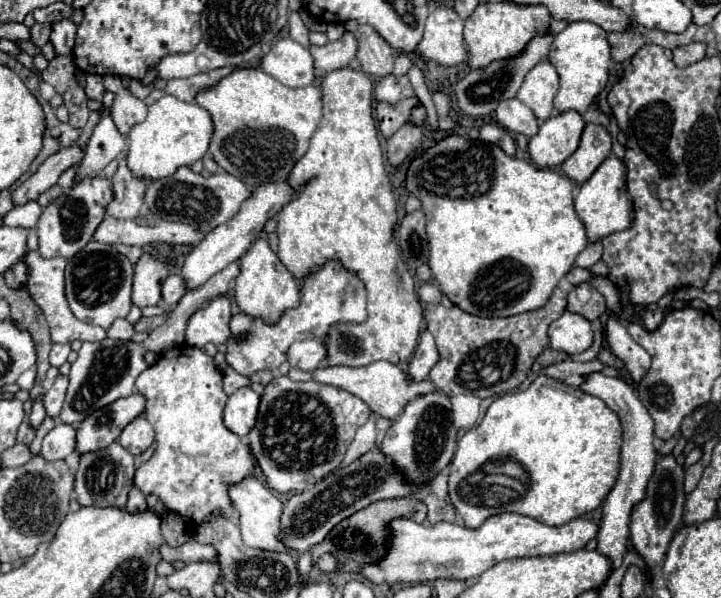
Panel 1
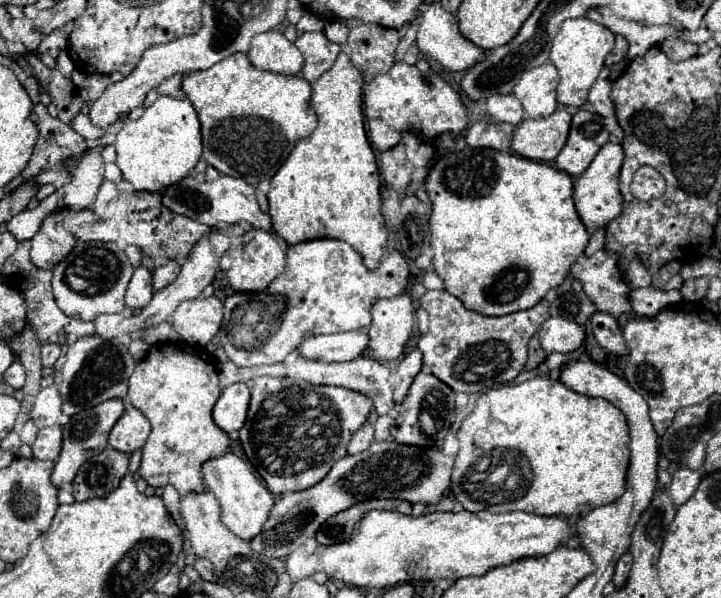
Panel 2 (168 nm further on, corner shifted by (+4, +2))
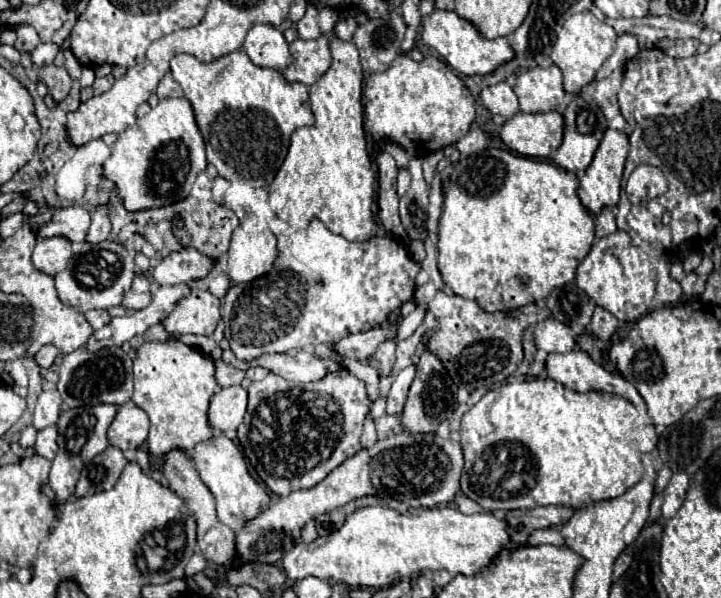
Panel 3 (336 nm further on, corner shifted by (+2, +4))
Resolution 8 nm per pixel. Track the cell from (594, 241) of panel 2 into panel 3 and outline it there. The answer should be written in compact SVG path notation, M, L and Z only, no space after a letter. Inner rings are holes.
M612 208L602 210L600 216L594 218L594 226L596 226L596 238L604 238L616 232L616 216Z

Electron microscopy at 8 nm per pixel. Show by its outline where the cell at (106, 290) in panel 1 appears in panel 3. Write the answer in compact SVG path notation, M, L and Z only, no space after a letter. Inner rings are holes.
M104 240L98 244L90 244L90 242L74 244L72 250L74 256L68 262L68 268L56 276L58 298L66 306L82 314L96 308L108 310L112 306L120 306L126 290L130 290L132 280L136 276L134 254L128 252L120 242L112 242L112 240Z

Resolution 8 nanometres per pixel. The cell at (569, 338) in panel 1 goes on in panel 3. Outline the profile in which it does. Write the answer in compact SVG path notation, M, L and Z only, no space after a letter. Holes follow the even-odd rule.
M548 318L534 326L534 340L536 340L536 348L544 352L566 354L578 346L572 328L554 318Z

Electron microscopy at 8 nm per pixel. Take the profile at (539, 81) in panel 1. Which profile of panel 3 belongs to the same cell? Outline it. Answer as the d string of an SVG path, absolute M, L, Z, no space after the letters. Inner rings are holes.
M558 66L532 68L516 78L514 92L520 100L520 112L536 114L558 110L566 102L562 72Z

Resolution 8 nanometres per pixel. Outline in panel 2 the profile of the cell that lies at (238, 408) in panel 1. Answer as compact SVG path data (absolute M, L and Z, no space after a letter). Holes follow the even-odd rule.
M244 382L226 386L214 406L214 422L224 432L240 430L248 416L248 406L250 406L250 388Z

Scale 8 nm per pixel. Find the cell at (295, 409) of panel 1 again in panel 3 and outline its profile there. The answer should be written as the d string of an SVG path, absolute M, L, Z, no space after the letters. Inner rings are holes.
M348 370L328 374L326 378L310 384L288 382L276 374L268 374L264 380L252 382L248 388L248 412L238 428L238 440L262 482L278 496L286 496L294 490L316 486L336 466L360 450L360 434L370 406L372 402L366 394L364 382Z

